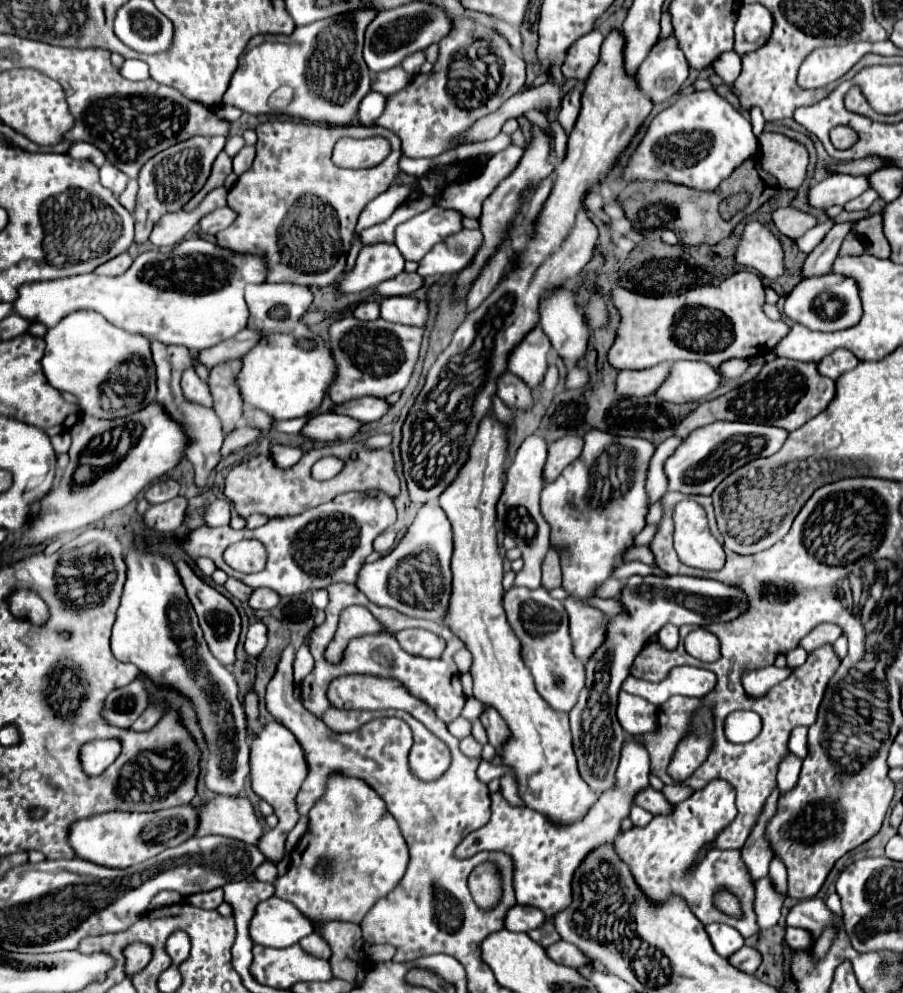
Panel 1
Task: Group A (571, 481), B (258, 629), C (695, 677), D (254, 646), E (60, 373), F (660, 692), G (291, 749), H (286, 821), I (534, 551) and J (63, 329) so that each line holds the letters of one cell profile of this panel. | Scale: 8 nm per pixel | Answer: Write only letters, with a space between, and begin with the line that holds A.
A
B D
C F
E J
G H
I

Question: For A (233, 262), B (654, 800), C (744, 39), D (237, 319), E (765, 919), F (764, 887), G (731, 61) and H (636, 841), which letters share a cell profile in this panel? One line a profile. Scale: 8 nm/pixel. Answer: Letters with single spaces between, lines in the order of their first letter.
A D
B
C
E F
G
H

